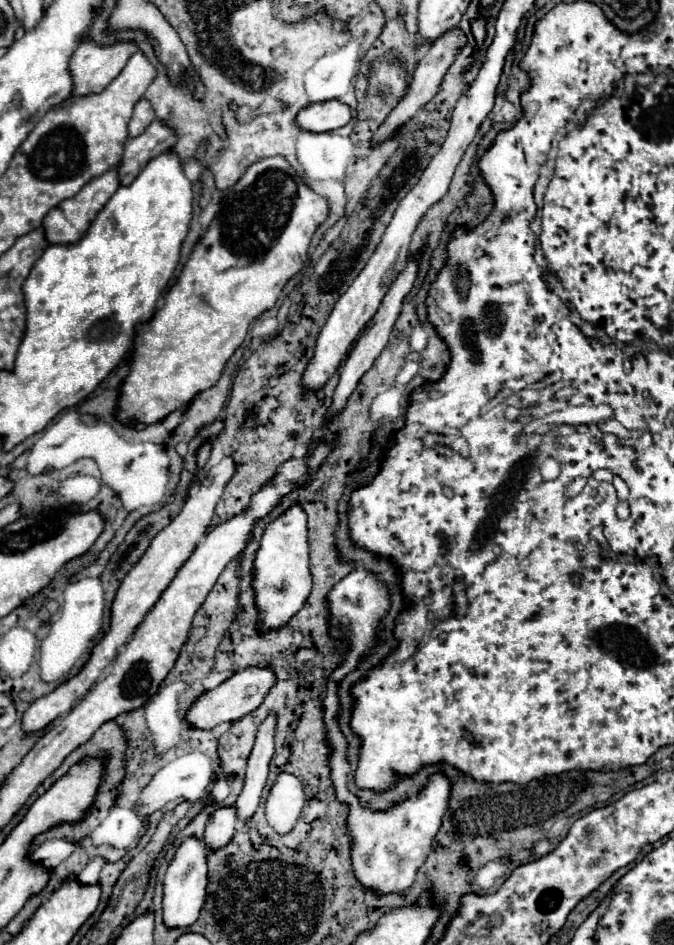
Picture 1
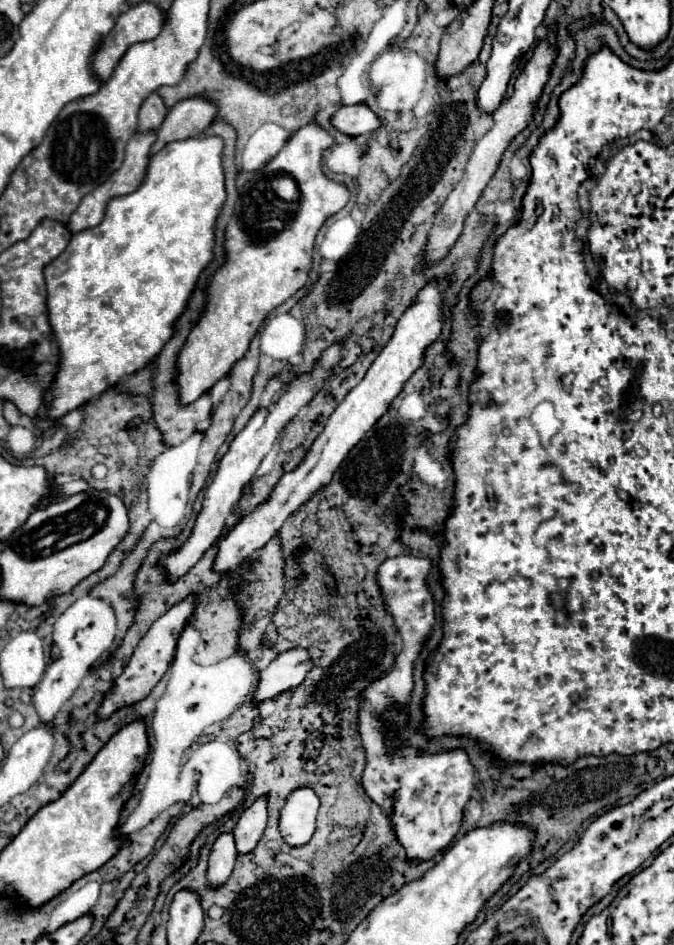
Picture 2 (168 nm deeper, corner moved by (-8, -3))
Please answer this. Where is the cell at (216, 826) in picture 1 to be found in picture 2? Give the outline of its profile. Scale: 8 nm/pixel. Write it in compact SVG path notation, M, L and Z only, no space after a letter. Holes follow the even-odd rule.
M222 833L210 853L210 861L208 861L208 873L206 873L206 883L212 889L222 887L234 869L234 861L236 861L236 849L232 843L232 833Z

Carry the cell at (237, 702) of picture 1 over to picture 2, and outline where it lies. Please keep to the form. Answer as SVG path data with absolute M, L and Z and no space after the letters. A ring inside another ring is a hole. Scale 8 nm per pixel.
M296 647L280 653L266 669L260 671L260 683L256 687L256 701L266 701L282 691L298 687L308 671L312 669L312 659L308 649Z

